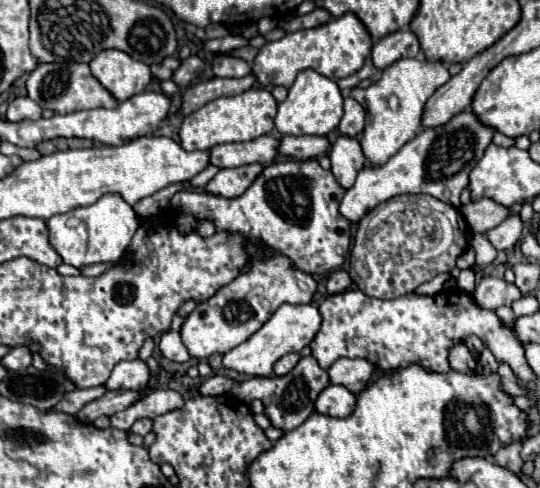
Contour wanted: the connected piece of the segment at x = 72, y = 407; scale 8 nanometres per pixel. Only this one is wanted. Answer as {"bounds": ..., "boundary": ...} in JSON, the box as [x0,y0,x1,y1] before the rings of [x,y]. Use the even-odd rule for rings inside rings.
{"bounds":[53,384,107,414],"boundary":[[[103,384],[95,386],[95,388],[87,388],[87,390],[73,390],[73,392],[65,394],[63,400],[53,410],[61,410],[61,412],[67,412],[67,414],[77,414],[87,402],[97,400],[99,396],[103,396],[103,392],[107,392],[107,388]]]}

